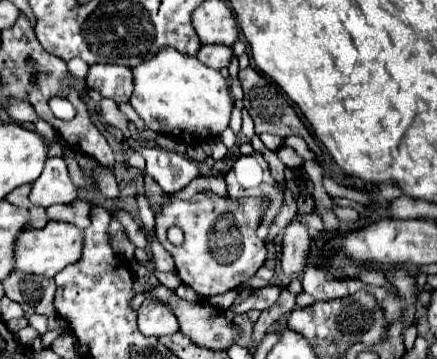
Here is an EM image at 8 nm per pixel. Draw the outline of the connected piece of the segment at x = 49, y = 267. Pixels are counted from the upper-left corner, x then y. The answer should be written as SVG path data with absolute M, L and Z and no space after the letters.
M50 221L44 229L26 229L22 237L18 237L18 251L16 251L16 269L22 269L26 273L54 277L64 267L74 265L82 257L82 229L62 223L62 221Z

